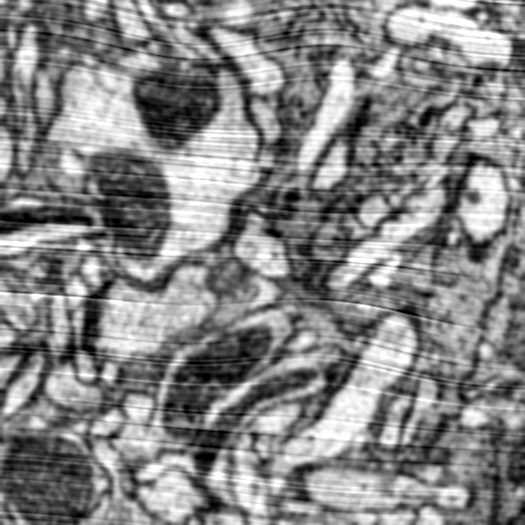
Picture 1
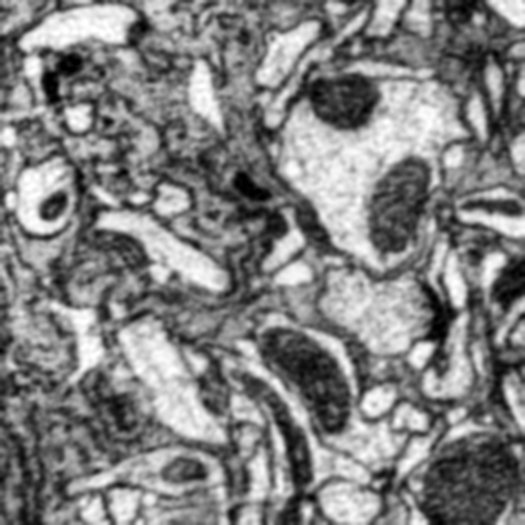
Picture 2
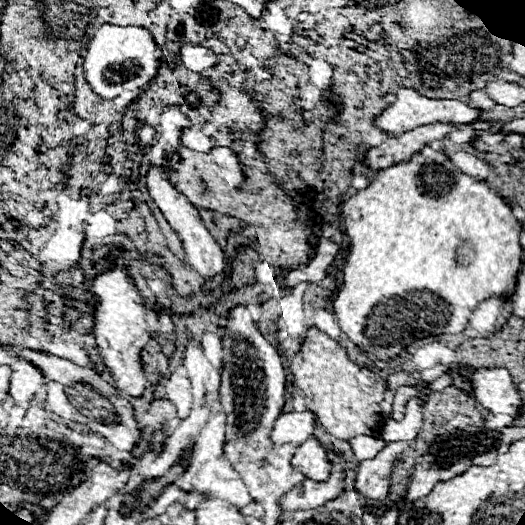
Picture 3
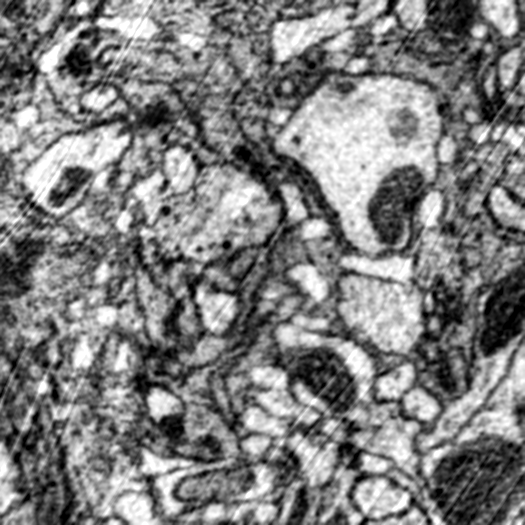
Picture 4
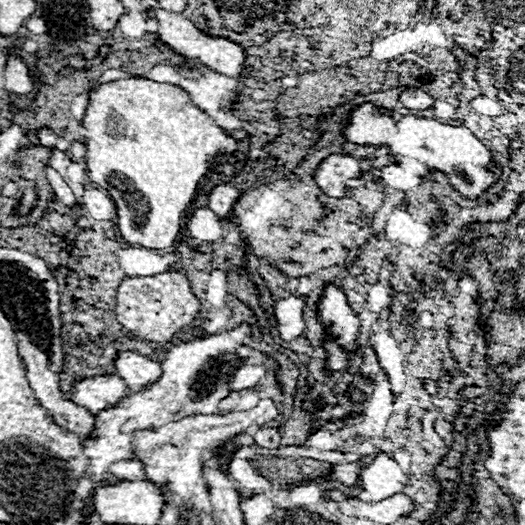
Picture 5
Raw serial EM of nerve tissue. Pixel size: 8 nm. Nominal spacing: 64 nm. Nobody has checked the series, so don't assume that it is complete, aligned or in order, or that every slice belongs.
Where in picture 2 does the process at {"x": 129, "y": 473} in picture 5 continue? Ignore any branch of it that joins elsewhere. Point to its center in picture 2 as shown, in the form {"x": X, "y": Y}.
{"x": 301, "y": 463}

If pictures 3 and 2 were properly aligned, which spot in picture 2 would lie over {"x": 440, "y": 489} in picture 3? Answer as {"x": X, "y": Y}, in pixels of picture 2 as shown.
{"x": 518, "y": 340}

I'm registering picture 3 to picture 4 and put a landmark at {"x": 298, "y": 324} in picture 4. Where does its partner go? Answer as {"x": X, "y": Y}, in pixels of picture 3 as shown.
{"x": 255, "y": 320}

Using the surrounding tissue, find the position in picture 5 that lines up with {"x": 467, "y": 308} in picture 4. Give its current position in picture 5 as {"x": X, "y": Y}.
{"x": 66, "y": 297}

